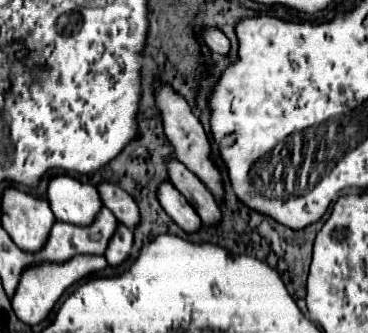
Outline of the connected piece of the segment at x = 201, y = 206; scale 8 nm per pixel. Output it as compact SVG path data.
M169 157L167 161L167 179L181 195L185 195L205 225L215 225L221 219L213 193L175 157Z

